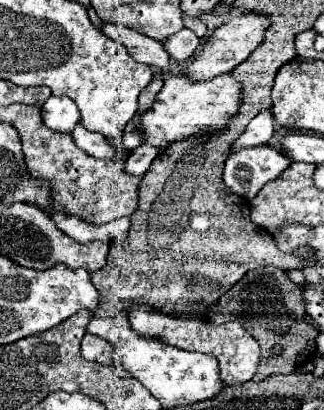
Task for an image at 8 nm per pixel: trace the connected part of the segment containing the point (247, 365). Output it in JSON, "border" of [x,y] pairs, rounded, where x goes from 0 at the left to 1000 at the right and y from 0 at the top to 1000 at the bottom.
{"border":[[[404,749],[398,783],[410,807],[448,822],[491,827],[509,841],[571,851],[571,856],[614,856],[657,866],[676,880],[676,920],[694,939],[744,939],[762,934],[781,910],[793,905],[799,885],[799,837],[744,798],[738,783],[707,783],[676,798],[651,798],[639,783],[590,783],[590,778],[540,778],[528,768],[509,768],[497,759],[478,759],[466,749]]]}

